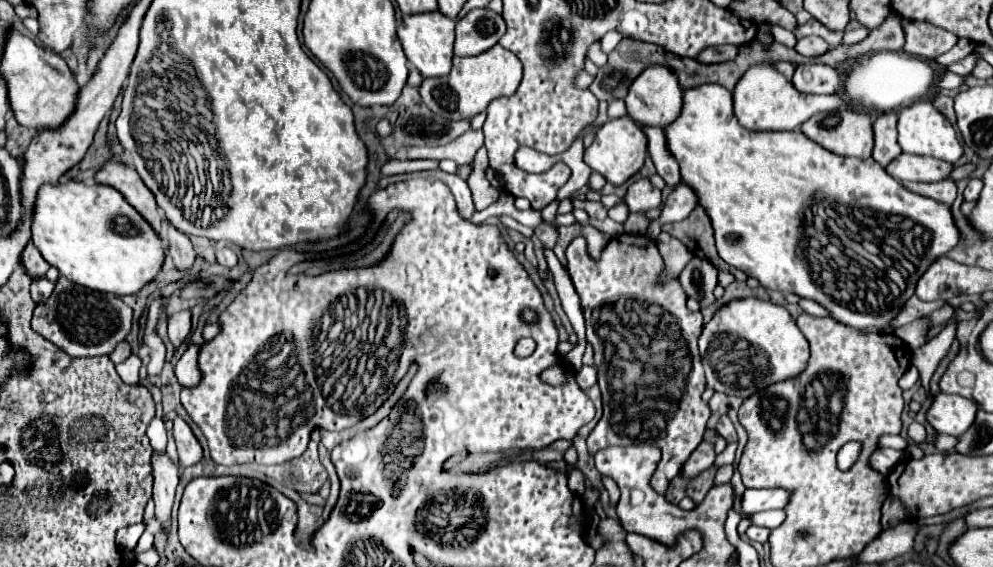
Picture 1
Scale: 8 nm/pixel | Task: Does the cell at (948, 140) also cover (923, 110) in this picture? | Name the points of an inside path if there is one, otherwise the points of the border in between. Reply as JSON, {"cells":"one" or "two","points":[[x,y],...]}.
{"cells":"one","points":[[932,129]]}

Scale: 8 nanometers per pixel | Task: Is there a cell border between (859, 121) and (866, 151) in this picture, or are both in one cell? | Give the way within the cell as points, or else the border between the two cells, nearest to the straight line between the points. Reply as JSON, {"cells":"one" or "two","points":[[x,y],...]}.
{"cells":"one","points":[[868,147]]}

